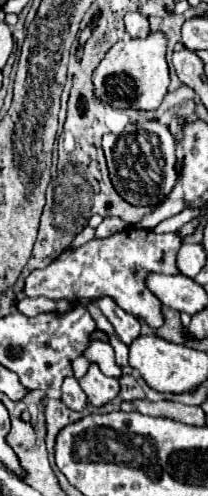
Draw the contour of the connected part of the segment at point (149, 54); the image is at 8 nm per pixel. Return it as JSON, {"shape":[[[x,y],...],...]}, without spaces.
{"shape":[[[151,33],[145,39],[121,39],[115,43],[103,61],[93,71],[93,93],[99,103],[117,107],[117,109],[135,109],[135,111],[155,111],[169,87],[169,67],[165,61],[167,41],[163,33]]]}

